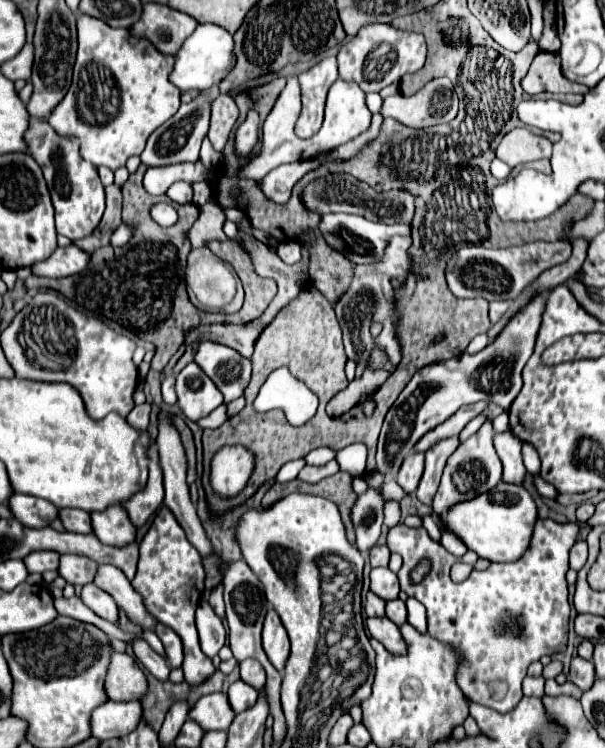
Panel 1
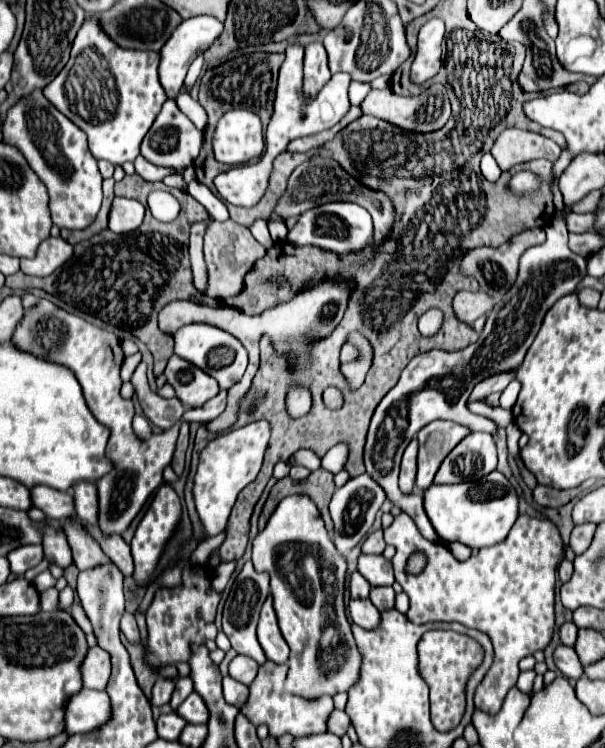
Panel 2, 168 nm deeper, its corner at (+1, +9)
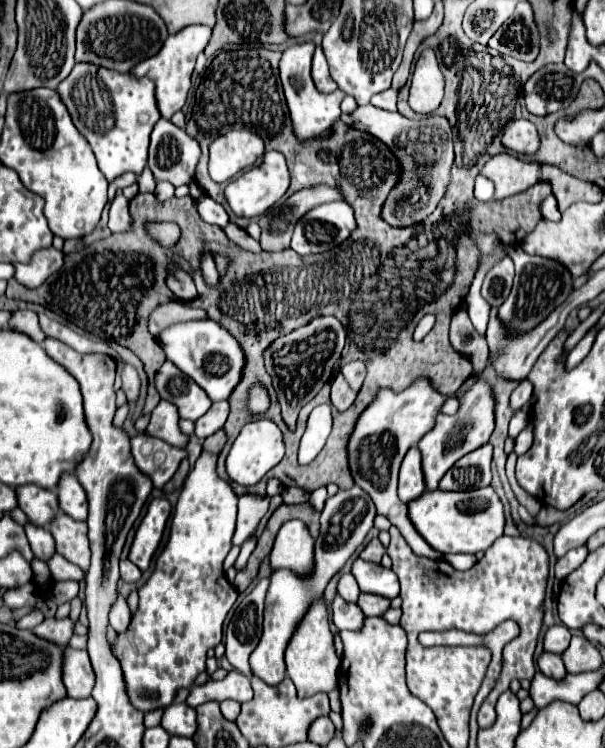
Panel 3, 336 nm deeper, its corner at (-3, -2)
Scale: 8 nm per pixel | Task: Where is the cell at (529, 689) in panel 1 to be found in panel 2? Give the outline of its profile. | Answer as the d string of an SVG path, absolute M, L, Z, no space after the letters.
M529 670L529 672L521 672L521 674L519 674L519 680L517 680L517 688L519 688L521 692L531 694L533 678L535 678L535 672L533 672L533 670Z

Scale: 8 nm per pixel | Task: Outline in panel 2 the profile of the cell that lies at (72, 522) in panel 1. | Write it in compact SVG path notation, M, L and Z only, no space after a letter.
M49 486L31 488L31 504L45 512L51 520L63 520L73 516L73 496L69 492L61 492Z

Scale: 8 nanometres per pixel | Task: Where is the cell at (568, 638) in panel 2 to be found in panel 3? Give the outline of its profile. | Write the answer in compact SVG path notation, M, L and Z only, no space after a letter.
M553 625L547 633L545 633L545 641L543 641L543 647L545 651L549 653L557 653L561 655L565 651L565 647L569 647L569 639L571 639L571 633L565 625Z

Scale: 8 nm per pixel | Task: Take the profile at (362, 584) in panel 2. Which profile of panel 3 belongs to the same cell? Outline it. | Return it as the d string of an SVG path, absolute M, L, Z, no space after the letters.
M351 573L341 575L337 589L339 589L339 595L341 595L345 601L349 601L349 603L357 603L361 589L357 587L357 581L353 579L353 575L351 575Z

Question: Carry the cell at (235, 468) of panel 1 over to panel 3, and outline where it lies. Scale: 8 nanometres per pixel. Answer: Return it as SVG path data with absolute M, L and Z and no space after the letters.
M203 451L193 471L189 473L171 523L171 535L157 557L157 565L149 581L139 589L139 609L131 619L127 633L117 637L113 653L119 657L131 703L141 711L171 705L179 687L191 687L199 673L205 671L207 649L221 643L223 619L237 599L237 589L227 581L223 571L223 559L231 549L231 537L235 531L237 495L225 479L215 473L213 453Z

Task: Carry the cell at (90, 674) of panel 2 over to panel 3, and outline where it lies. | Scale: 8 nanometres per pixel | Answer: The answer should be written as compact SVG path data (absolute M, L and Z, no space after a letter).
M69 647L63 663L63 683L67 687L69 697L75 697L75 699L91 697L95 675L93 675L93 665L87 651L77 651Z

